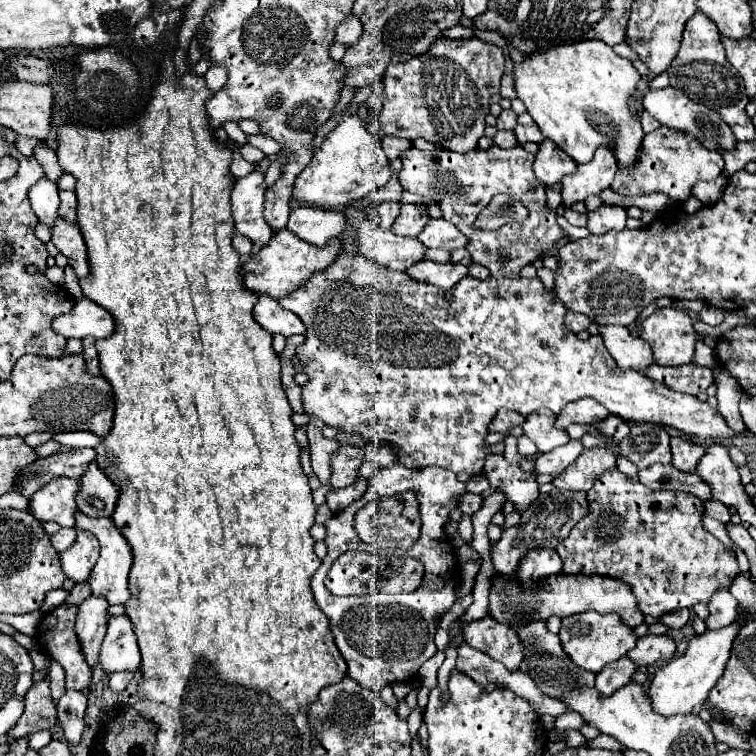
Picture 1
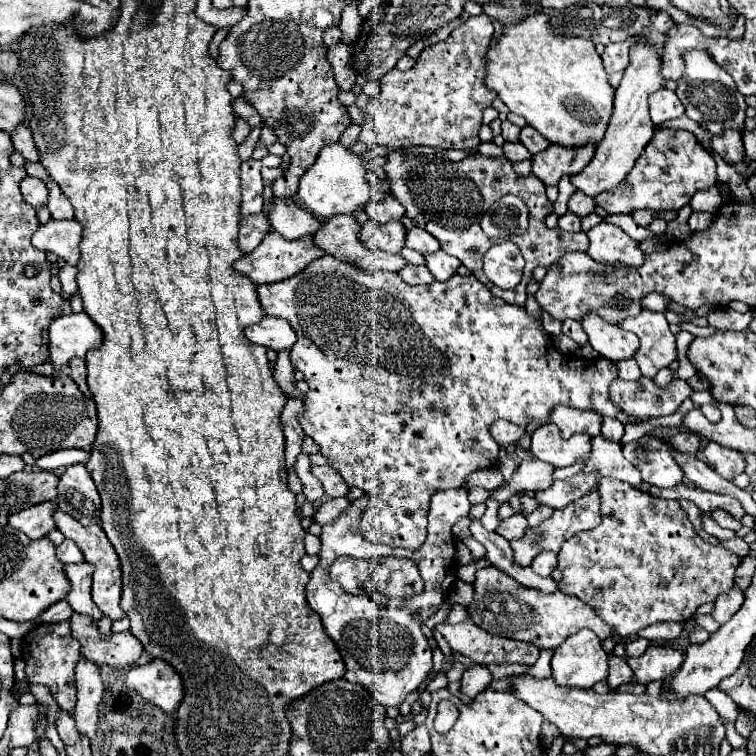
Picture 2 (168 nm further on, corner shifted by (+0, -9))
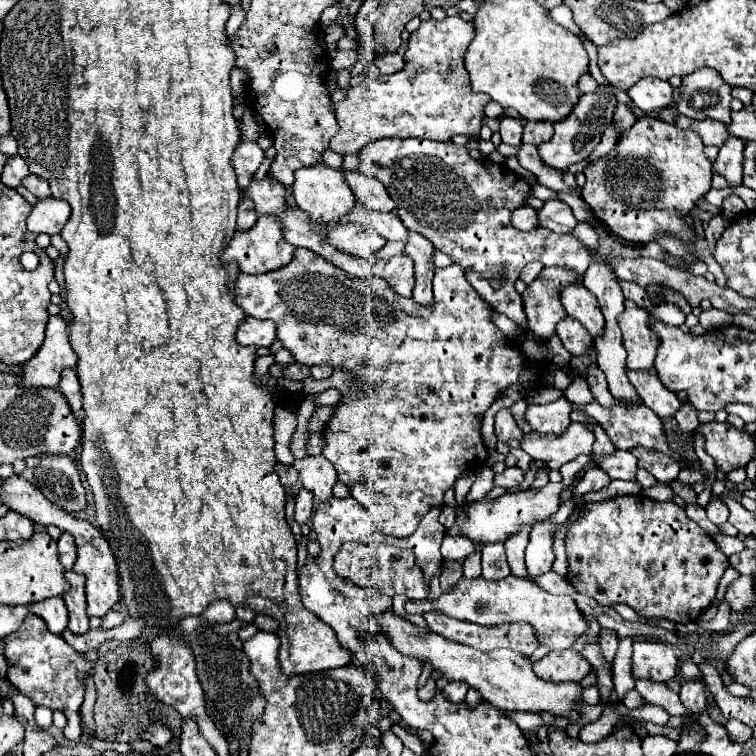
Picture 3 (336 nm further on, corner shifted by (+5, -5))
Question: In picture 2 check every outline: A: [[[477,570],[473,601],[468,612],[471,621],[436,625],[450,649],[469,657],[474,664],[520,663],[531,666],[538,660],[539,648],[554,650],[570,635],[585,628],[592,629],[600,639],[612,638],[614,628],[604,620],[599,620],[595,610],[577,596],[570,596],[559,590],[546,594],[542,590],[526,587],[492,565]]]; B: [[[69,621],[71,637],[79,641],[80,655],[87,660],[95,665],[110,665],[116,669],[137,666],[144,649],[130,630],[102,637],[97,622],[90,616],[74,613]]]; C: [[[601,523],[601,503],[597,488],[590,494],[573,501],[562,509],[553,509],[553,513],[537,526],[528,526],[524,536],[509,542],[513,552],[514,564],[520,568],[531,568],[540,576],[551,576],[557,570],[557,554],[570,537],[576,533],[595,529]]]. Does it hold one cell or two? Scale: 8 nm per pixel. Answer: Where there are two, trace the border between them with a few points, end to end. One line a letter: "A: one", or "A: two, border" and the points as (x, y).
A: two, border (470, 621), (473, 621), (488, 632), (516, 640), (529, 641), (538, 648)
B: one
C: two, border (556, 554), (550, 550), (540, 552), (530, 562), (531, 567)

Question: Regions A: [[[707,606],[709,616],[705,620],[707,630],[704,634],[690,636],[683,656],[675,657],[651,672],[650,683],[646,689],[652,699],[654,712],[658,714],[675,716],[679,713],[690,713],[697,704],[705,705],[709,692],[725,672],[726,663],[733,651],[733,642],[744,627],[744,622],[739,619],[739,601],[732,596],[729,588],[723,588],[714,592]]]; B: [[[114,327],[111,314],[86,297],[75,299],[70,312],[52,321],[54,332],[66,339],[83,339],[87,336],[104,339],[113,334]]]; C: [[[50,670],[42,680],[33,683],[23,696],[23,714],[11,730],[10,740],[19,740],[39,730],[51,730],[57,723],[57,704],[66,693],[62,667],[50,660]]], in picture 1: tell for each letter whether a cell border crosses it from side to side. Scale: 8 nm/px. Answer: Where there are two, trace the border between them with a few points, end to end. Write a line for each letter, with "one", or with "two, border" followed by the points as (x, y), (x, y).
A: two, border (738, 619), (718, 628), (707, 629)
B: one
C: two, border (45, 676), (49, 679), (50, 696), (56, 705)

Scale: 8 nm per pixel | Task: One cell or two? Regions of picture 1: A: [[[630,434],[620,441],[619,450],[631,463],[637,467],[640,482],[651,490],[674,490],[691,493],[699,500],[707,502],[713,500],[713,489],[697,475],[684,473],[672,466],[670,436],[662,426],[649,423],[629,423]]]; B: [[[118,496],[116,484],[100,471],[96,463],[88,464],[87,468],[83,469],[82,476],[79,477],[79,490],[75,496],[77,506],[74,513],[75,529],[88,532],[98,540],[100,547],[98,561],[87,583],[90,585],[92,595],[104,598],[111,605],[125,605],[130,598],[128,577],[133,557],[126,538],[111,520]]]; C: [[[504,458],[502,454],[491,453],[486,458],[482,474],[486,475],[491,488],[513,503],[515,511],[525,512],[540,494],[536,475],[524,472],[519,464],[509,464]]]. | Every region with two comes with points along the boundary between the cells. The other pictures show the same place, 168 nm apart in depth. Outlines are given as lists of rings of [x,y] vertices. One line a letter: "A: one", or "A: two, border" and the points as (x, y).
A: two, border (670, 464), (654, 463), (639, 471)
B: two, border (77, 511), (92, 517), (110, 517)
C: one

